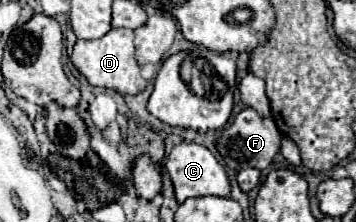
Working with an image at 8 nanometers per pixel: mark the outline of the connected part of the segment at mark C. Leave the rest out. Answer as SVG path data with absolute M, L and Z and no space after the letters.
M195 142L177 144L165 162L165 170L171 176L171 182L175 188L175 198L179 204L183 204L187 198L199 198L199 196L223 196L225 198L231 192L225 168L201 144L195 144Z

